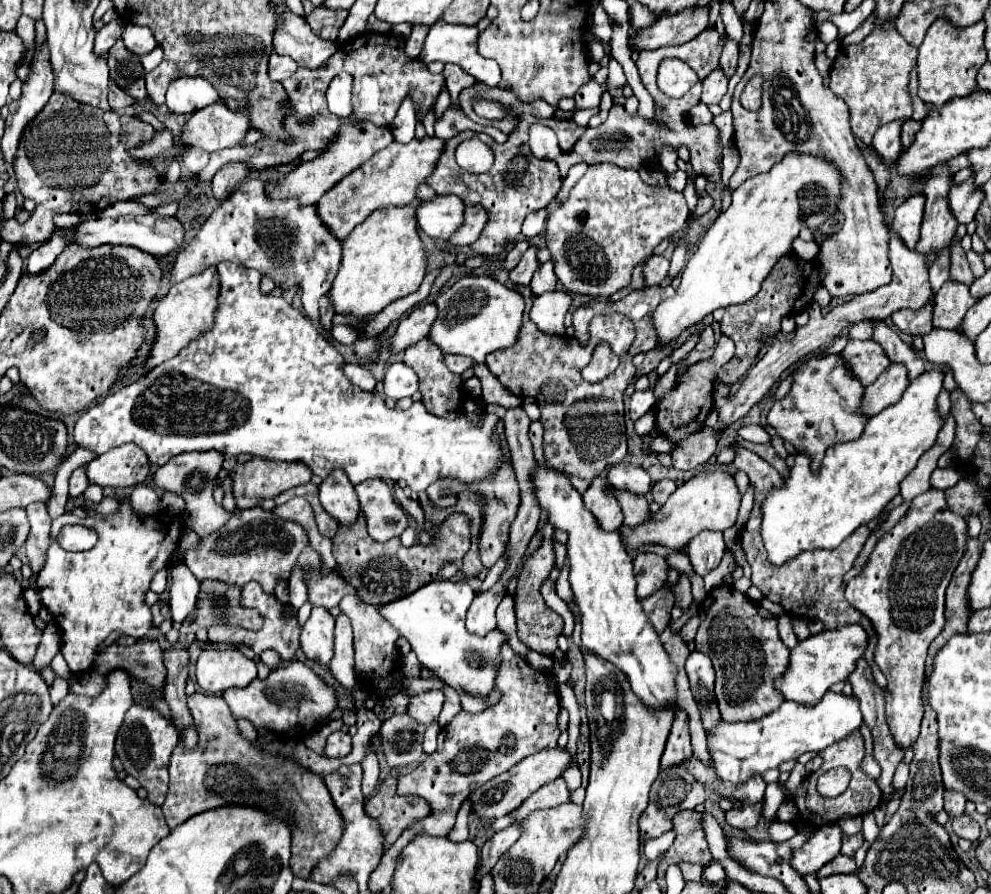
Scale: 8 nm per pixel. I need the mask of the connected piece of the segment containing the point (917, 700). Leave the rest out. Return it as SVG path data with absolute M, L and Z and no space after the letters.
M929 489L915 497L905 517L879 539L865 573L845 587L847 601L873 621L879 635L875 661L887 677L887 725L895 745L903 751L903 763L913 759L913 745L923 719L921 685L927 649L945 625L945 589L965 545L967 521L947 507L943 491Z

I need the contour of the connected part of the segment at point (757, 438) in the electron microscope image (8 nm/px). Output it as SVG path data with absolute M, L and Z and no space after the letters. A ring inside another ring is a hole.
M749 424L743 426L738 431L739 436L741 436L746 441L754 444L768 444L770 443L771 437L765 429L758 424Z

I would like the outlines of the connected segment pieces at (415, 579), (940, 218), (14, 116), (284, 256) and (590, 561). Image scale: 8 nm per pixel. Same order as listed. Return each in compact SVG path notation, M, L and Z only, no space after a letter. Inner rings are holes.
M361 513L357 523L351 527L339 525L337 535L333 537L333 557L337 559L341 573L349 585L353 585L363 603L383 605L385 601L395 601L397 597L405 597L413 589L427 585L433 581L441 569L441 565L451 561L461 561L471 545L471 523L465 513L451 513L441 525L435 525L435 539L429 545L413 545L409 549L401 549L401 541L395 537L393 541L373 541L367 533L365 515ZM385 581L391 581L397 589L385 589Z
M939 163L937 167L933 167L929 171L927 181L925 181L925 187L923 187L923 195L925 195L927 203L925 203L925 217L923 217L923 227L921 227L921 239L917 243L917 251L919 253L927 253L931 249L941 251L951 241L951 237L957 231L957 225L959 223L953 217L953 213L949 209L949 201L947 201L947 195L949 195L951 185L953 185L953 173L949 171L947 163Z
M43 47L39 59L31 65L29 79L23 85L23 95L19 101L9 105L9 117L5 119L5 135L1 137L1 151L5 165L11 169L15 165L15 153L19 149L21 133L41 113L45 103L53 93L53 69L49 69L49 55Z
M245 179L229 199L209 215L197 237L179 251L173 267L173 281L179 283L209 265L217 265L219 261L233 261L235 265L257 269L267 277L271 277L271 271L279 267L283 277L275 279L275 285L281 289L299 287L303 291L301 301L305 315L319 323L319 329L325 335L329 333L321 325L319 299L331 289L341 265L341 241L321 221L317 205L301 205L295 197L273 199L265 193L263 179Z
M537 463L531 473L531 483L535 487L535 499L539 509L547 513L547 521L555 529L563 529L569 537L569 583L575 595L575 603L581 611L581 645L601 659L611 661L621 669L633 691L651 705L677 709L675 699L675 665L669 661L659 635L645 617L637 595L635 595L635 575L631 555L627 553L621 535L617 531L605 531L585 507L583 497L571 485L565 473L549 467L547 463Z

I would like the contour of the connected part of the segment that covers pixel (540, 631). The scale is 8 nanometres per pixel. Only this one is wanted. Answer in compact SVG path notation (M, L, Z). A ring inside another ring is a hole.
M543 525L543 541L539 549L527 557L521 573L517 575L517 601L515 601L515 611L517 611L517 635L519 639L533 651L553 655L557 649L557 635L563 631L563 619L557 615L553 609L549 609L539 593L541 583L545 577L549 577L551 569L555 565L555 551L553 551L553 539L551 539L551 525Z

